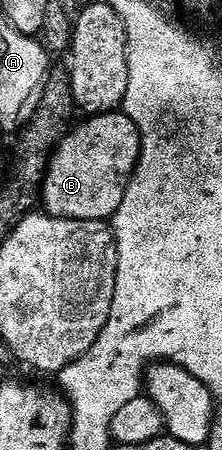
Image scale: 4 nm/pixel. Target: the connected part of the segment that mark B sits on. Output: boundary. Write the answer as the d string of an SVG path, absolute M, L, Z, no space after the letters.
M113 113L111 115L93 115L79 127L73 126L69 130L68 136L57 145L55 151L52 152L48 160L48 172L44 174L44 186L42 188L42 207L49 215L53 215L55 219L102 219L111 220L116 214L118 205L122 205L122 197L126 197L126 189L128 188L128 180L131 179L136 172L136 162L140 159L140 134L134 125L134 121L130 116L123 113Z

